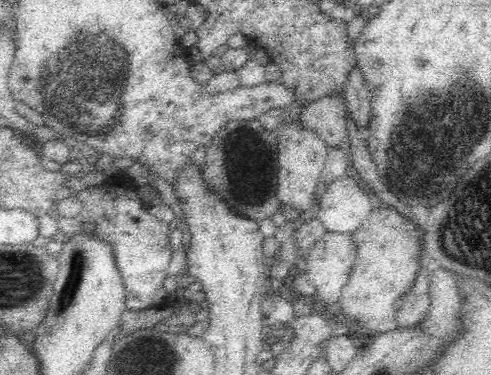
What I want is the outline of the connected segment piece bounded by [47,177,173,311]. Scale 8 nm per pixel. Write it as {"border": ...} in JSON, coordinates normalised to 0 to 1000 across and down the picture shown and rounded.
{"border":[[[222,475],[214,485],[181,496],[149,515],[163,533],[163,560],[155,576],[130,576],[118,555],[104,557],[96,571],[112,584],[122,608],[96,643],[147,640],[151,629],[185,629],[206,645],[220,645],[230,669],[230,693],[251,749],[255,800],[253,821],[261,827],[297,827],[332,816],[338,779],[330,768],[340,741],[340,715],[348,696],[350,661],[342,653],[344,603],[318,576],[303,571],[269,517],[269,496],[257,485],[240,523],[240,480]]]}

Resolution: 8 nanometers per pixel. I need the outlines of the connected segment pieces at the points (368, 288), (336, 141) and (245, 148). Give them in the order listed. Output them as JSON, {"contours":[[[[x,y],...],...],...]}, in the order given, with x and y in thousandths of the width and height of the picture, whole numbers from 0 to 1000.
{"contours":[[[[762,555],[715,629],[725,661],[725,696],[695,776],[690,843],[727,859],[741,901],[802,880],[813,869],[809,827],[815,797],[839,765],[857,720],[862,613],[800,555]]],[[[656,259],[615,288],[611,333],[640,349],[666,392],[690,395],[707,368],[703,259]]],[[[527,317],[462,325],[420,395],[415,493],[444,515],[470,565],[521,595],[550,584],[568,560],[564,491],[568,456],[564,360],[534,336]]]]}

